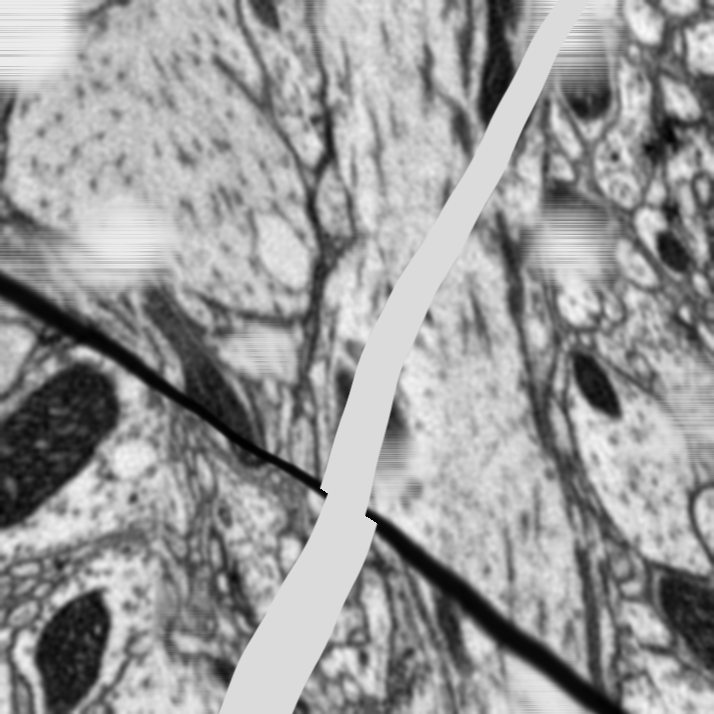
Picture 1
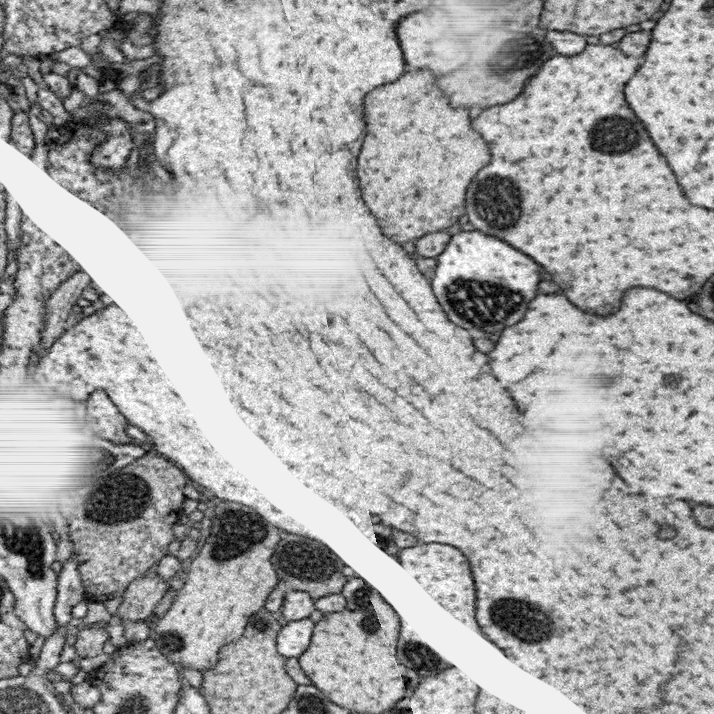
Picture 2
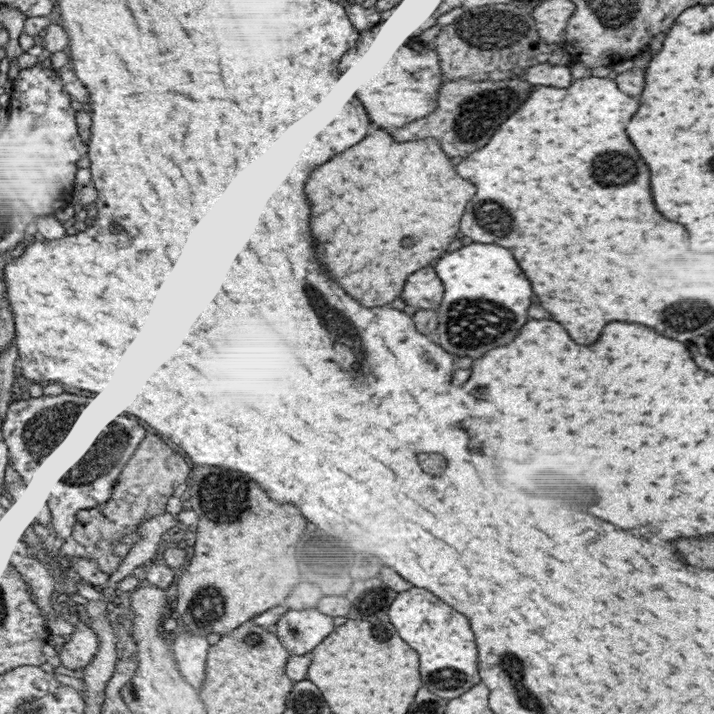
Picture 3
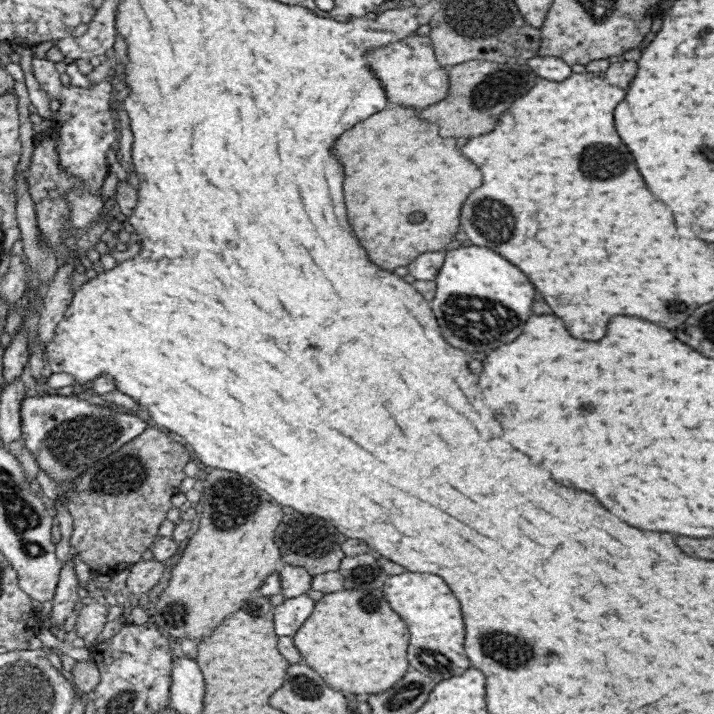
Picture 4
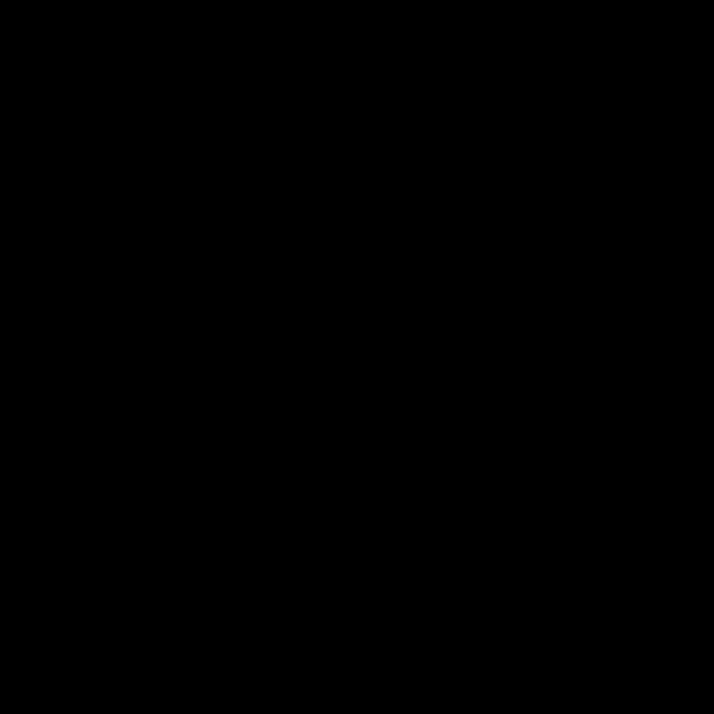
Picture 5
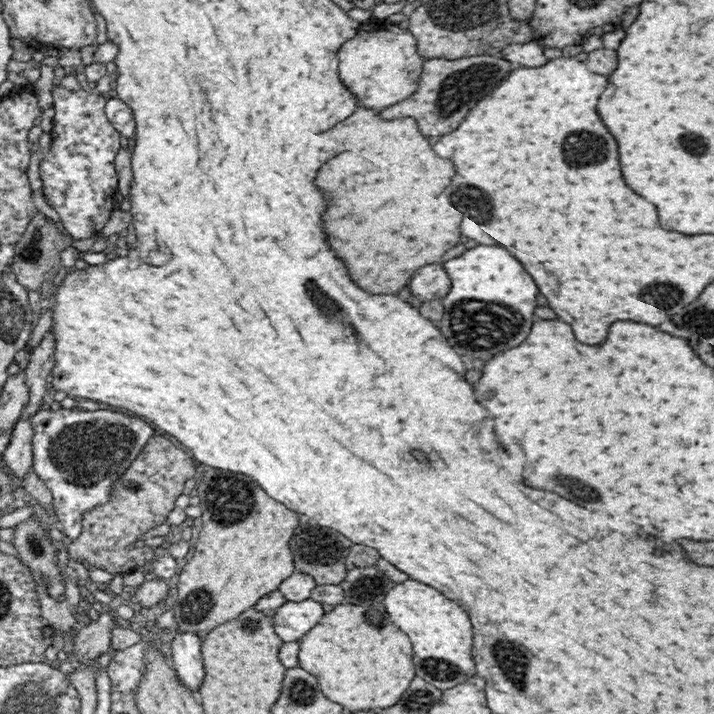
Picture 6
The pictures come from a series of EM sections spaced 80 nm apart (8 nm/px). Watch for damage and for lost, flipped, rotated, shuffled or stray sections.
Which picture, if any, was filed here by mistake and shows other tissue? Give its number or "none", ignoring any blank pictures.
1

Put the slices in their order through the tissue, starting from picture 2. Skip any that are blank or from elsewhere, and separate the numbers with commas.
2, 4, 6, 3

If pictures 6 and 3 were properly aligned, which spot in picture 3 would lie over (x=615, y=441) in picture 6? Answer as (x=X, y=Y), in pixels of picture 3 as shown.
(x=613, y=443)

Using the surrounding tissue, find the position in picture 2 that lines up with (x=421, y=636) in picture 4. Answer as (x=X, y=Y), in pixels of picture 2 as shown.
(x=405, y=631)

